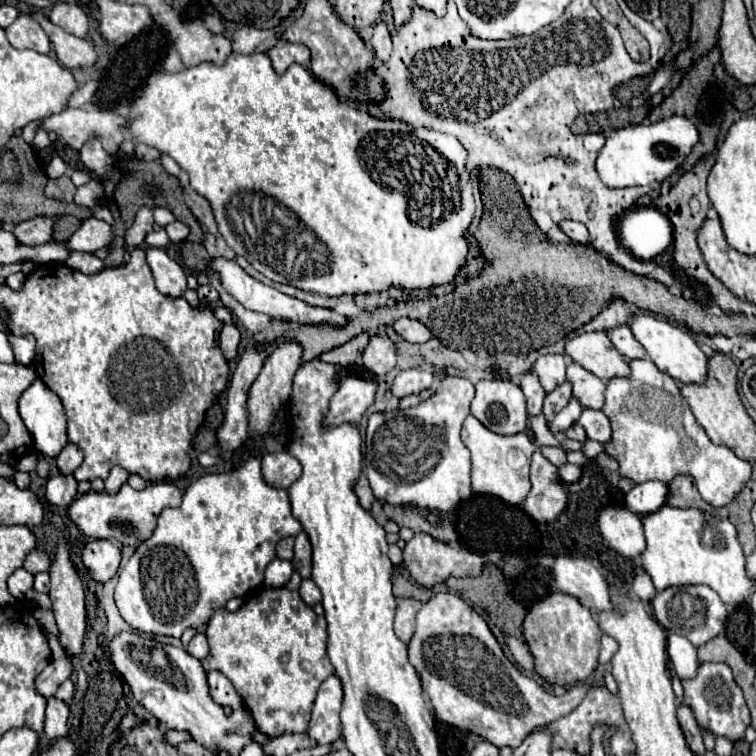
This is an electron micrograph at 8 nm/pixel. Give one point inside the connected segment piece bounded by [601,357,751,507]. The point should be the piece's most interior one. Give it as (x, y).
(655, 436)

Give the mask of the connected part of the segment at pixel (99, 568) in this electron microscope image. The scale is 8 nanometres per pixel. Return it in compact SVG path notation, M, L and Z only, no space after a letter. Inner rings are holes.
M89 541L83 549L83 563L89 569L91 579L109 581L121 563L121 549L111 541Z

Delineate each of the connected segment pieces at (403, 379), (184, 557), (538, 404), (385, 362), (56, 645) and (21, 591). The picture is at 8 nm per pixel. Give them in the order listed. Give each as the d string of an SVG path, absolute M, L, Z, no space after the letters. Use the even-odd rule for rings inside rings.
M405 369L405 371L401 371L395 377L393 387L391 387L391 393L397 399L403 399L407 395L421 393L425 389L431 389L433 381L435 381L435 375L431 371L425 371L425 369Z
M285 431L279 435L249 435L245 445L253 451L253 455L247 463L227 473L209 473L199 477L187 487L179 507L167 507L161 511L161 521L157 521L153 537L137 547L135 555L119 573L119 583L115 589L117 609L135 631L181 637L187 627L197 629L199 625L205 625L213 609L225 607L225 603L233 597L245 597L251 589L263 583L265 569L269 561L275 559L277 541L287 535L301 533L301 523L291 513L287 491L265 485L261 477L263 455L285 449L283 439Z
M529 371L527 375L523 375L523 381L521 381L521 389L525 393L525 399L527 399L527 413L529 417L535 417L541 413L543 409L543 399L545 399L545 389L541 387L537 375L533 371Z
M387 335L371 337L363 351L363 367L373 375L383 377L395 367L395 343Z
M49 637L49 645L53 651L53 659L37 677L37 691L45 697L53 697L57 687L65 679L71 679L73 673L73 659L67 655L65 647L55 637Z
M17 569L9 579L7 579L9 593L13 597L23 597L31 587L33 587L33 575L27 573L25 569Z

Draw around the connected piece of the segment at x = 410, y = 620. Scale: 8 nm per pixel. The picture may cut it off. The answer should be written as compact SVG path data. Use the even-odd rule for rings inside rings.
M397 599L395 613L395 635L407 643L415 631L415 615L421 609L421 603L415 599Z

